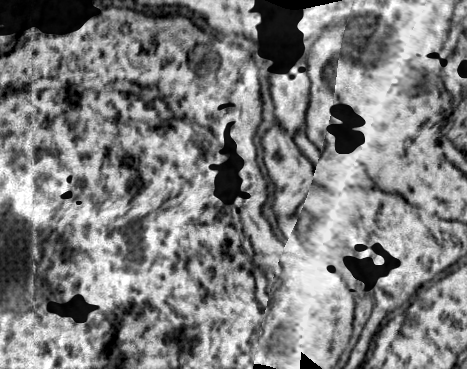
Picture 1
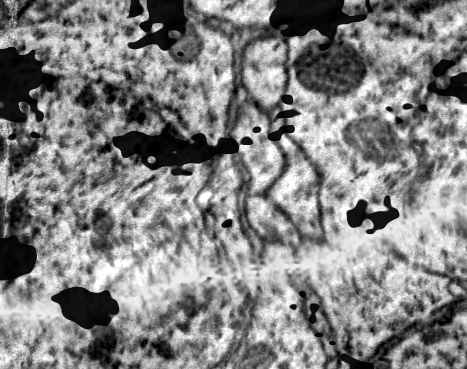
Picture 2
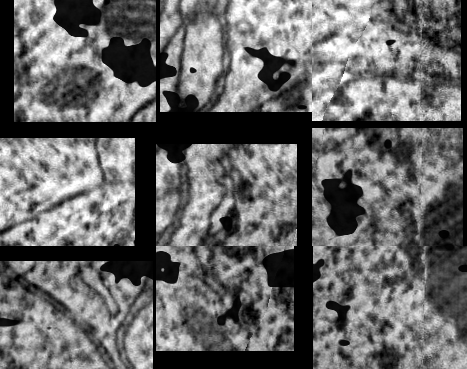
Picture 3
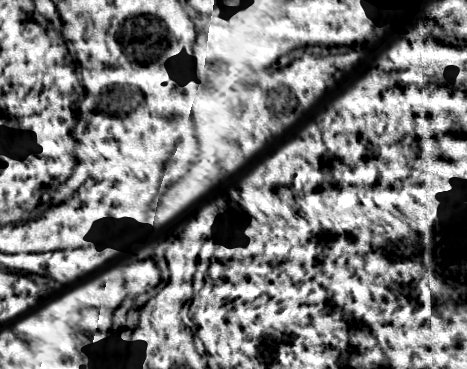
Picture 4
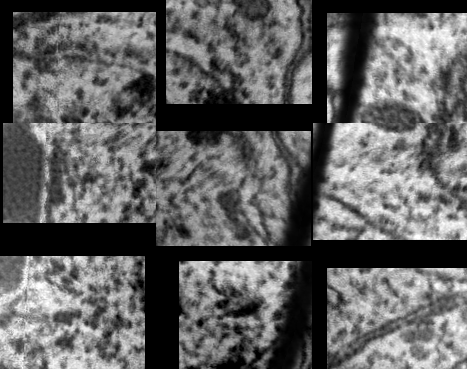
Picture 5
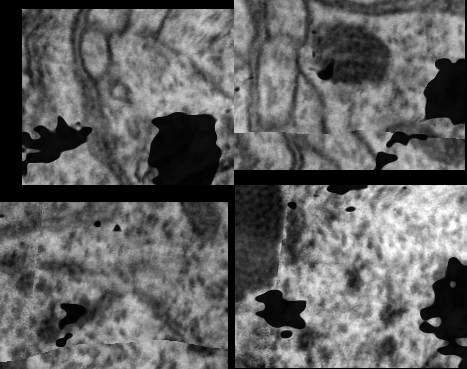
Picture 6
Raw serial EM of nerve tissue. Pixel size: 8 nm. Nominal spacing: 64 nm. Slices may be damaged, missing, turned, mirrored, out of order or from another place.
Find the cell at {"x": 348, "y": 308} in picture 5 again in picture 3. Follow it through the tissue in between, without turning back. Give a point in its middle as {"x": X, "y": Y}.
{"x": 82, "y": 232}

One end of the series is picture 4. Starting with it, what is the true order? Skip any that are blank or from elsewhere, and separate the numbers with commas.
4, 1, 2, 5, 3, 6

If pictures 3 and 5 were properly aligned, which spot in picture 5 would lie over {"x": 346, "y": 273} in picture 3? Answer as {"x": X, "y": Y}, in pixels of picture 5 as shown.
{"x": 107, "y": 263}

